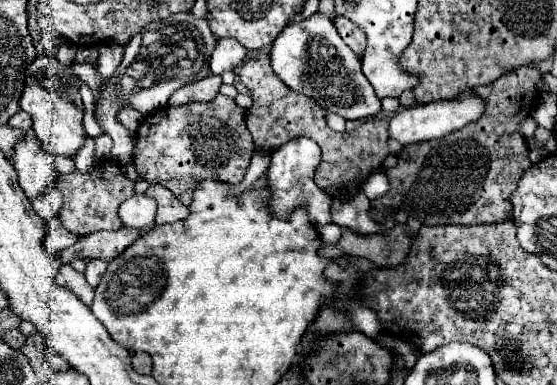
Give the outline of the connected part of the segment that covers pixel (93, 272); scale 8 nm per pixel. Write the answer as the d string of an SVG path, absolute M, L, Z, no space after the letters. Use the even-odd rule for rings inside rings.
M102 259L90 261L88 267L86 267L86 273L84 273L84 275L86 275L86 281L88 281L92 287L98 287L104 271L106 271L106 261L102 261Z

